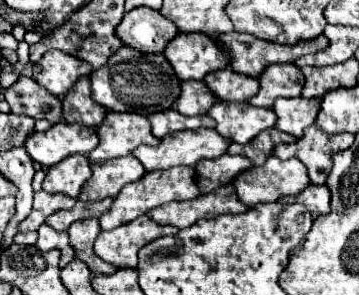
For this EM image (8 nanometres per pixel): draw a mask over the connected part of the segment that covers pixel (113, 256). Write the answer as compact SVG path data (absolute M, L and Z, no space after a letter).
M139 216L133 222L127 222L109 232L99 232L95 240L95 254L117 268L135 268L137 252L167 232L169 230L165 230L161 224L155 224L147 216Z

